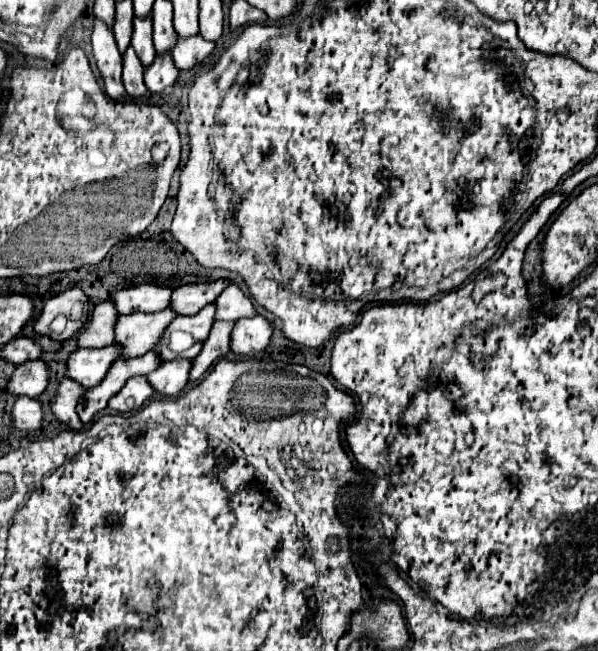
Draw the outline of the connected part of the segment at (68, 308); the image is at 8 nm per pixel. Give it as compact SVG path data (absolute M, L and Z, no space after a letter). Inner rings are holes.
M70 288L46 302L34 324L34 330L36 334L50 334L56 340L72 338L86 326L88 306L90 298L80 288ZM56 318L62 318L58 328L52 326Z

